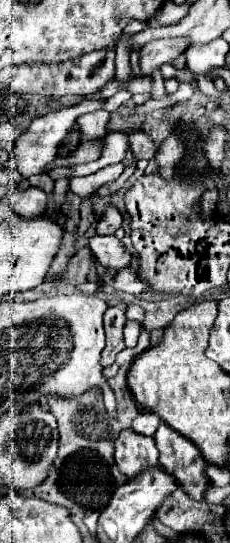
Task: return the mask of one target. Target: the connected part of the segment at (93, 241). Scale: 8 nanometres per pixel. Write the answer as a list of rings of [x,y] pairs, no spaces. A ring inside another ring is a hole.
[[[94,236],[90,238],[90,250],[94,254],[94,258],[108,270],[122,270],[128,266],[130,262],[130,252],[124,248],[122,240],[118,240],[116,236]]]

